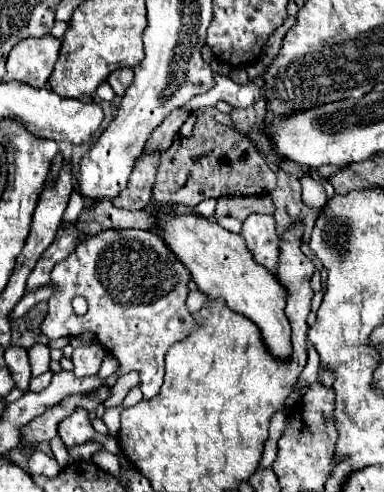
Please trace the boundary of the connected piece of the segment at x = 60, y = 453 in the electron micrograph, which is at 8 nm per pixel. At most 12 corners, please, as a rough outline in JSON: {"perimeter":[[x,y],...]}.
{"perimeter":[[59,436],[51,440],[51,452],[61,468],[69,464],[67,448]]}

